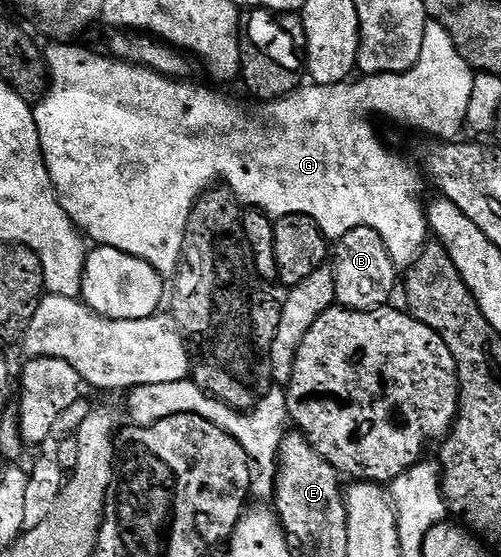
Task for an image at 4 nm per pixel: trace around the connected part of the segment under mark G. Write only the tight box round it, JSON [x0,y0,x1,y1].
[33,22,476,278]

